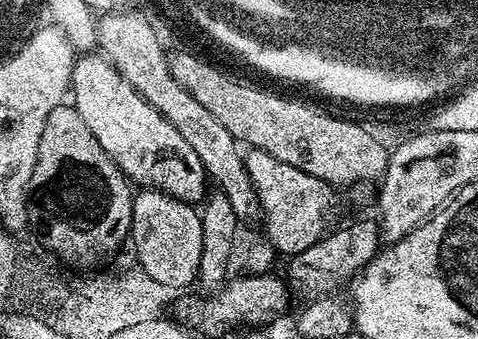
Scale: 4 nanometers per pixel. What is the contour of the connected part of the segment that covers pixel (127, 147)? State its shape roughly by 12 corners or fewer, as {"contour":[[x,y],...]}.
{"contour":[[109,59],[70,100],[133,185],[205,195],[198,154]]}

